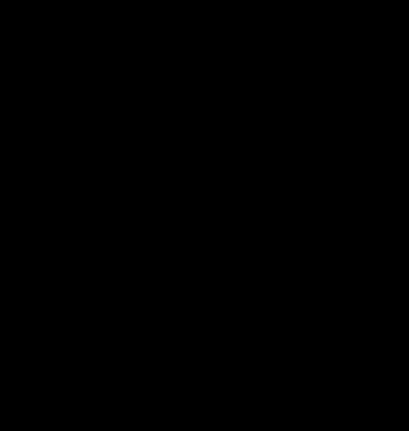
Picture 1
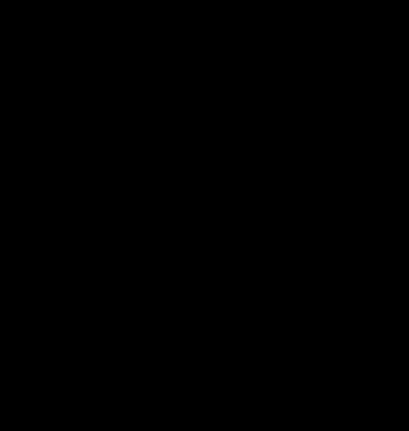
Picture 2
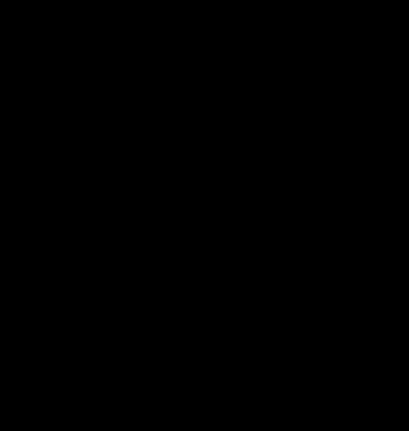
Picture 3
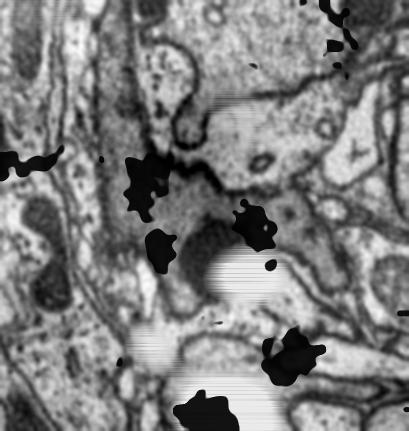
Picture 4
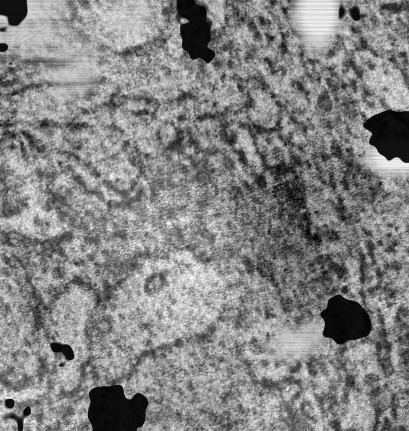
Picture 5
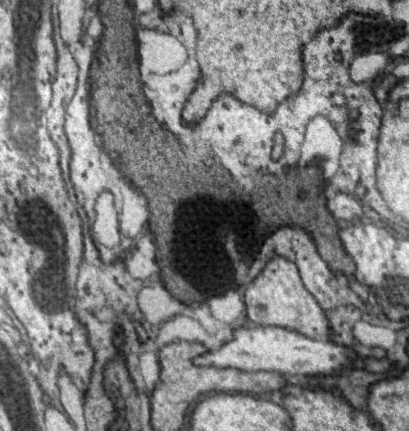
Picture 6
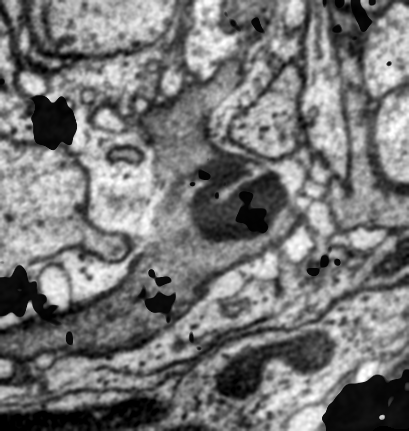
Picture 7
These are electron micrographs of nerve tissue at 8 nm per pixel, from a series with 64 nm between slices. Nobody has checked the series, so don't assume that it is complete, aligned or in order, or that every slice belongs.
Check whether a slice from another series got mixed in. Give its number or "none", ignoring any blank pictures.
none

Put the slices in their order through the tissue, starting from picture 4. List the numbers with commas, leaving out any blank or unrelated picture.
4, 5, 7, 6

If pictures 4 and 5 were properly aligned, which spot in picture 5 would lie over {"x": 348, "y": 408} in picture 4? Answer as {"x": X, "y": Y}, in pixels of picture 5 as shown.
{"x": 24, "y": 57}

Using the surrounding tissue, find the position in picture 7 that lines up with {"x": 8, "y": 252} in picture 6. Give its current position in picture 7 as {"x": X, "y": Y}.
{"x": 278, "y": 402}

